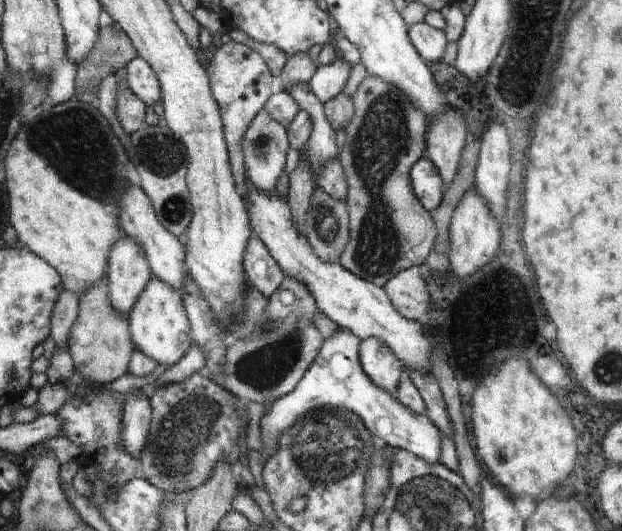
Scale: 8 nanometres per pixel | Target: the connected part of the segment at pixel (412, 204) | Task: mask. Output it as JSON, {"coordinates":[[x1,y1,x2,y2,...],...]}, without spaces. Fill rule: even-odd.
{"coordinates":[[368,74,362,80,352,95,355,114,345,127,346,141,338,155,347,179,346,204,350,237,336,263,360,279,381,288,399,271,420,266,425,262,437,236,431,213,424,209,414,195,409,176,411,167,422,157,426,149,427,117,418,106,415,106,412,99,396,89,395,85,372,74]]}

